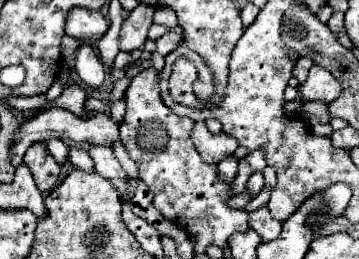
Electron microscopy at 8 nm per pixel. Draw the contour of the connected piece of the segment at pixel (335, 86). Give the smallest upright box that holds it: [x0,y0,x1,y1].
[301,64,343,104]

